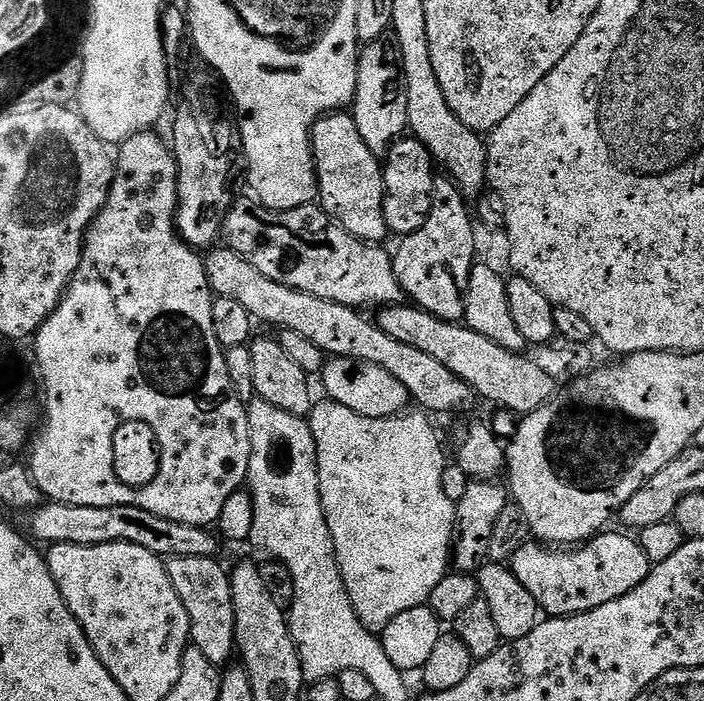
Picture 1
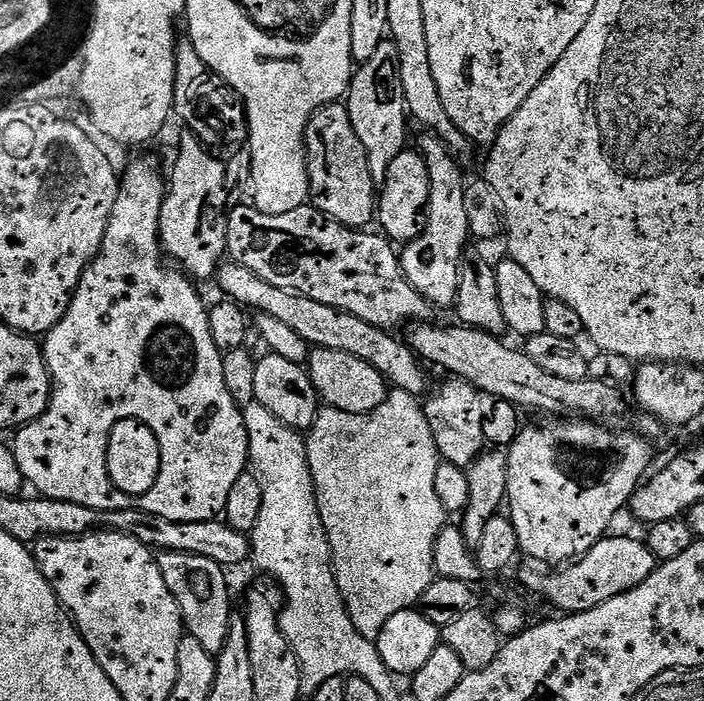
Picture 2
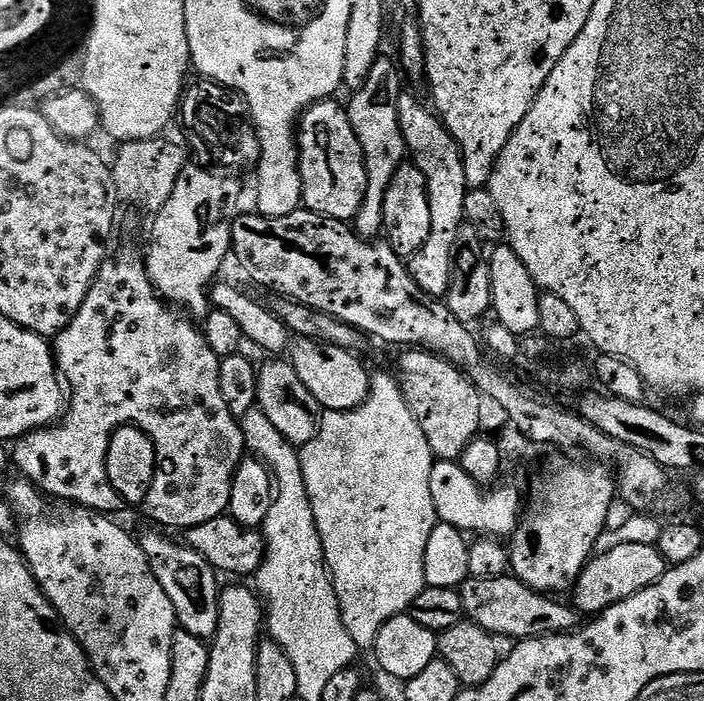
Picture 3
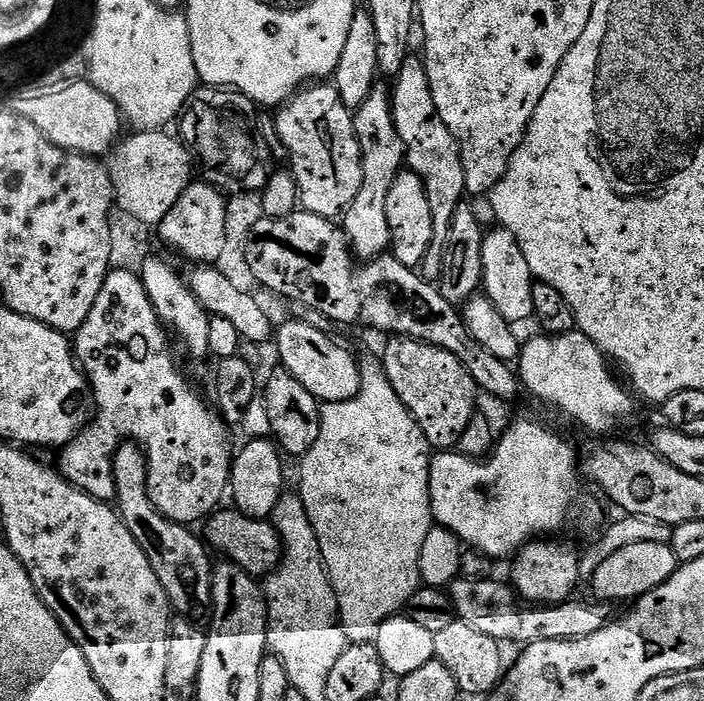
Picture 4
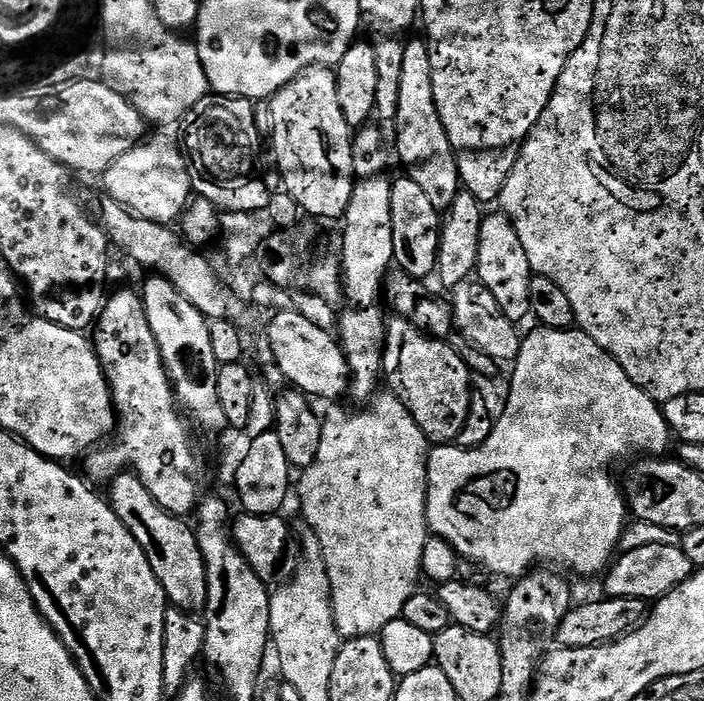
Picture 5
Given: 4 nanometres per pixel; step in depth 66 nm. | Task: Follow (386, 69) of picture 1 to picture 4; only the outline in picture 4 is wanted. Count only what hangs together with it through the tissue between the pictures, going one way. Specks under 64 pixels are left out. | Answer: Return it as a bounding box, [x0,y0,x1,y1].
[342,82,405,262]

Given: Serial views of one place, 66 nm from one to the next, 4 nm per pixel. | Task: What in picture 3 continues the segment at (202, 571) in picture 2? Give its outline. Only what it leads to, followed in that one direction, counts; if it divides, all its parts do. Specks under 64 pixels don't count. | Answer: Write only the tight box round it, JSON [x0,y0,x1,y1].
[139,531,222,642]

